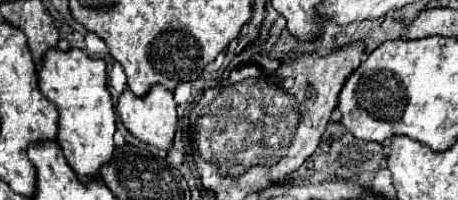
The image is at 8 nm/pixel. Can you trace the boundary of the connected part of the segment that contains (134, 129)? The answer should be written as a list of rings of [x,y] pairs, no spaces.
[[[153,87],[153,91],[145,99],[139,99],[131,91],[125,91],[119,97],[117,113],[123,125],[129,129],[129,133],[135,135],[139,141],[153,145],[157,149],[169,149],[173,145],[173,137],[177,131],[177,105],[171,91],[165,91],[163,87]]]

